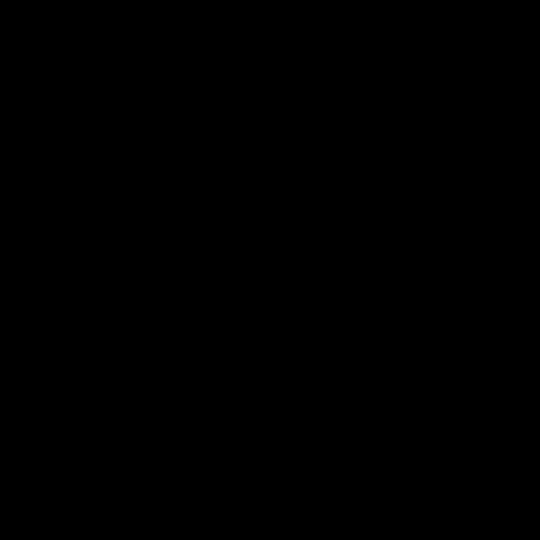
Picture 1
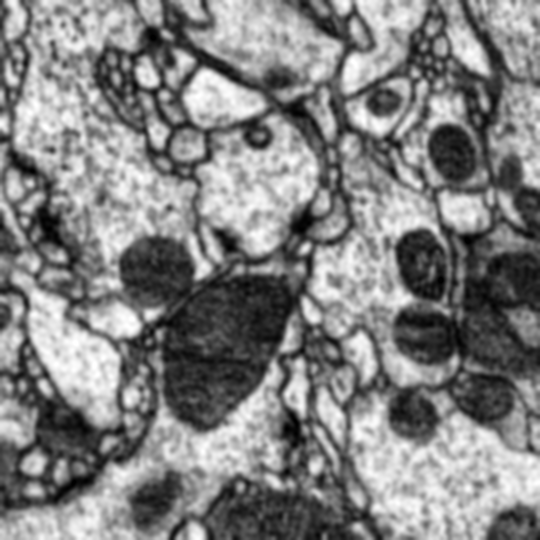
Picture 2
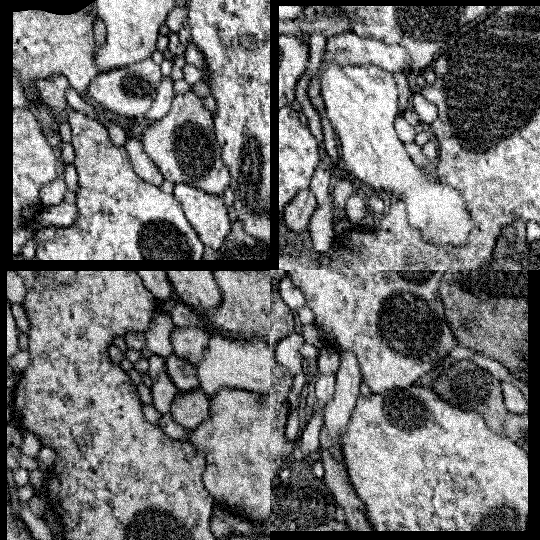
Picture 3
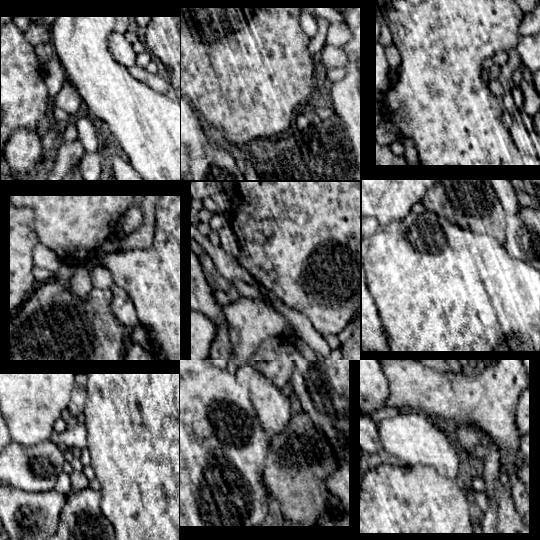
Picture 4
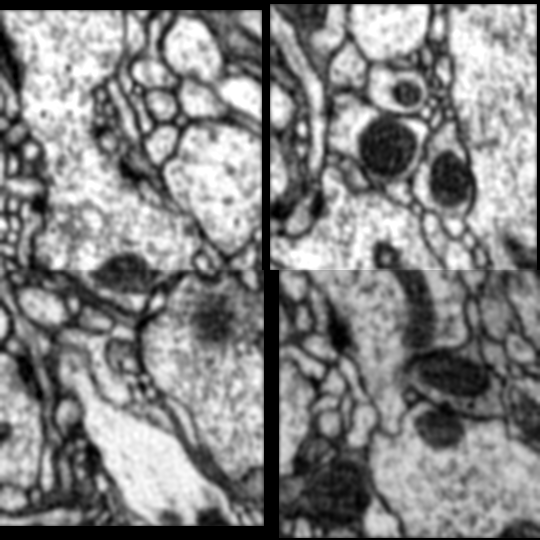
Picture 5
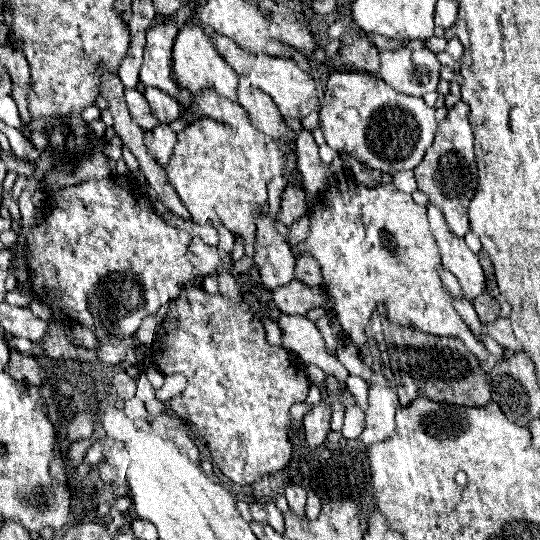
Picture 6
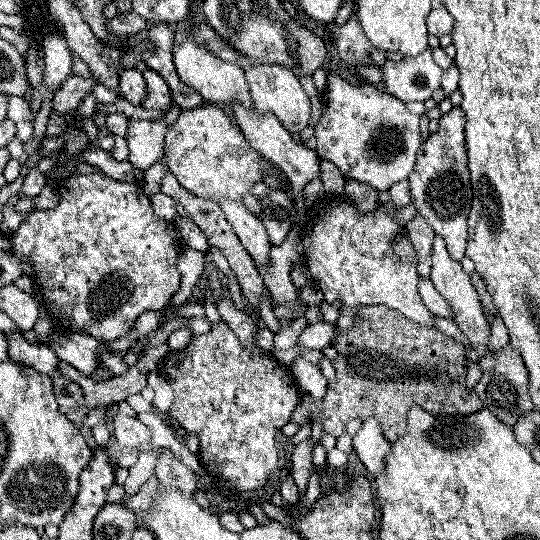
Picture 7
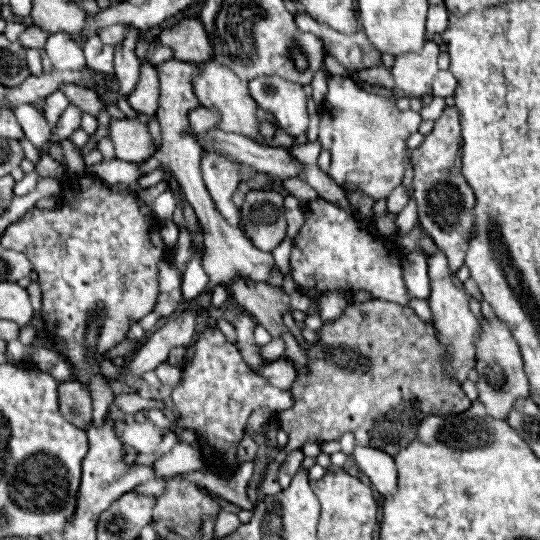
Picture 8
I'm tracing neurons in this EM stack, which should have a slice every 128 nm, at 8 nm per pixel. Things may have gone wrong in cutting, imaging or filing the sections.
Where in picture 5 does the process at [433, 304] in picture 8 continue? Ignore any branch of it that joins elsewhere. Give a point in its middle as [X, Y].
[461, 265]

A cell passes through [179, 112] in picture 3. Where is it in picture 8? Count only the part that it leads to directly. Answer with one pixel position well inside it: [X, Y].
[444, 201]

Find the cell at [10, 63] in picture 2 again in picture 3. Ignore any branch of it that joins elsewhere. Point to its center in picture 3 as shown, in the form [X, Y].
[19, 363]

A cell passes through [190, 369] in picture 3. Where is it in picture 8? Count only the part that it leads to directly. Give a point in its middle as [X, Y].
[145, 100]

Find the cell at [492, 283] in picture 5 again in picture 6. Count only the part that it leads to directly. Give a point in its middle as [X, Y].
[489, 309]

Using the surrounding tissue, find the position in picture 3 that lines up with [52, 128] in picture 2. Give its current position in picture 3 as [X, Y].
[58, 398]

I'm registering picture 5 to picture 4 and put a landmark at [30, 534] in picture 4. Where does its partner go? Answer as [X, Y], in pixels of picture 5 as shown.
[388, 163]

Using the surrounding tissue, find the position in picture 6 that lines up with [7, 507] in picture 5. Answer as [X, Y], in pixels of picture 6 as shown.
[9, 532]

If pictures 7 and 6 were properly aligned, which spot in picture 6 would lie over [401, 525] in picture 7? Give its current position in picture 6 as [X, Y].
[405, 514]

